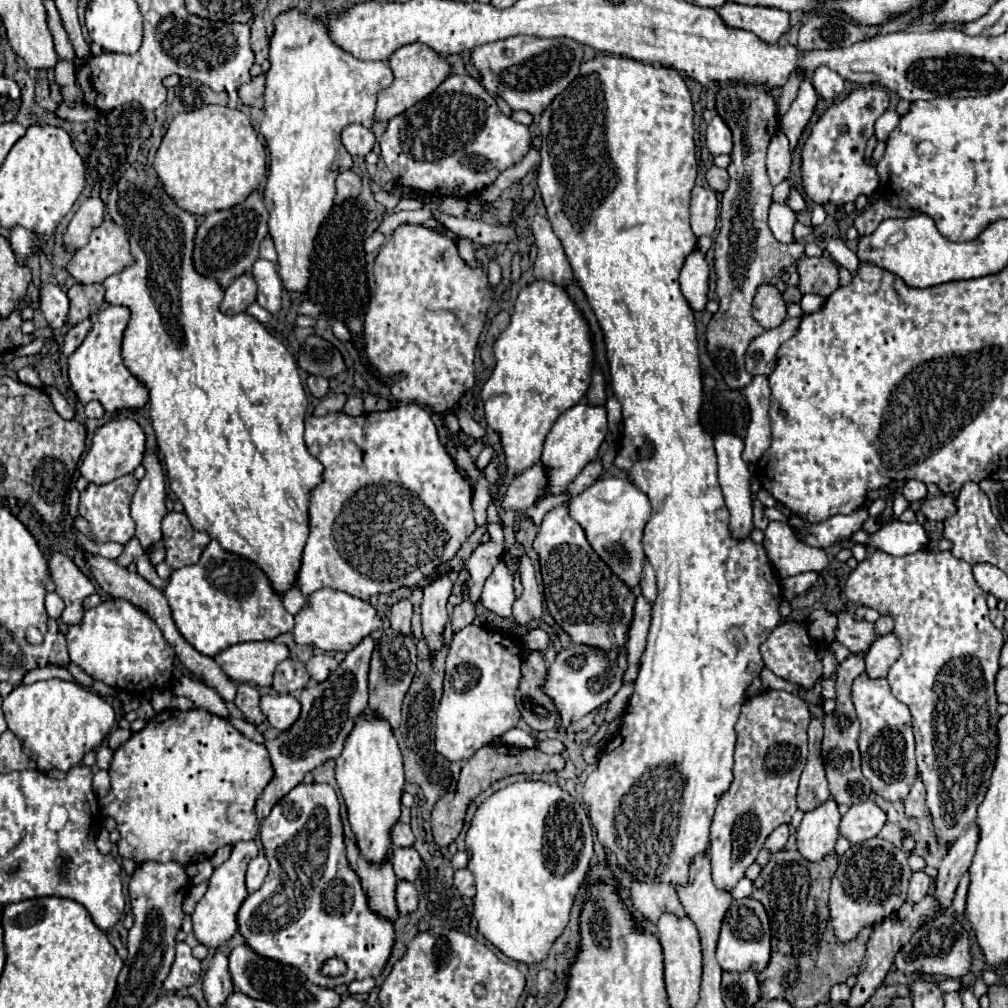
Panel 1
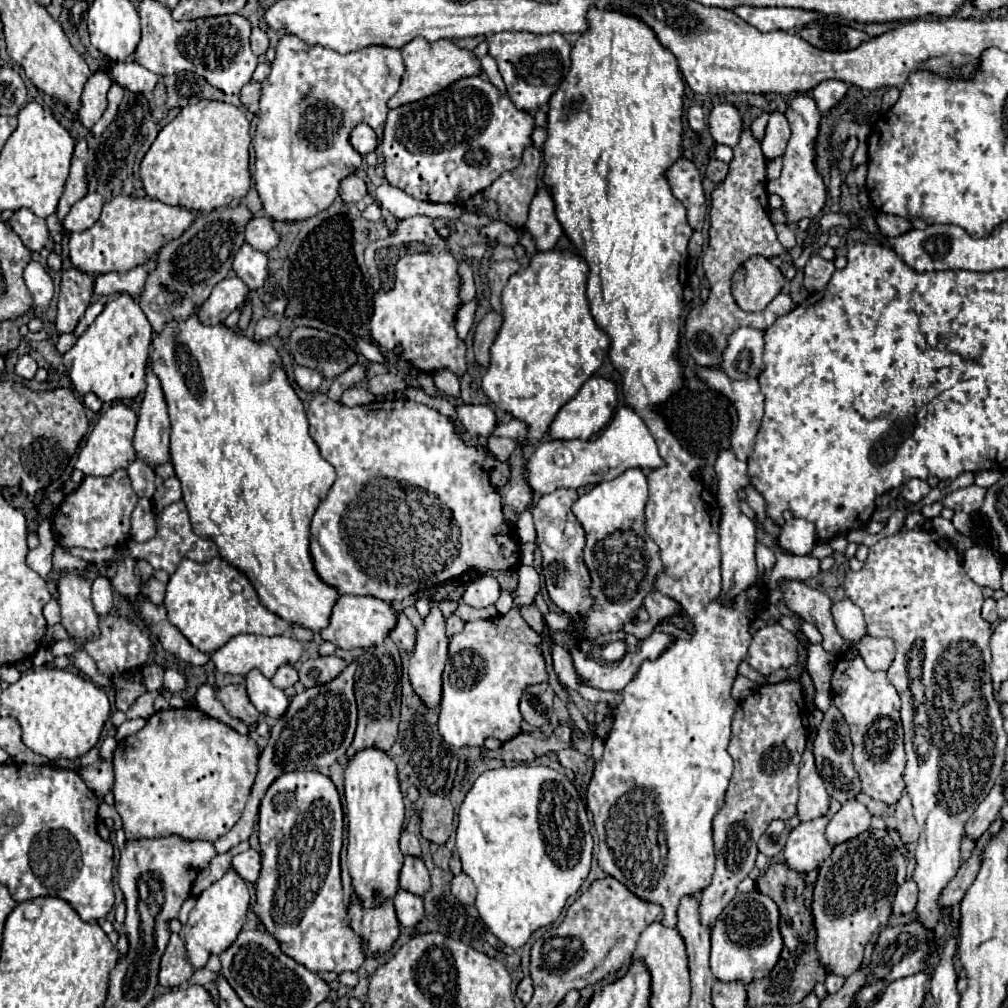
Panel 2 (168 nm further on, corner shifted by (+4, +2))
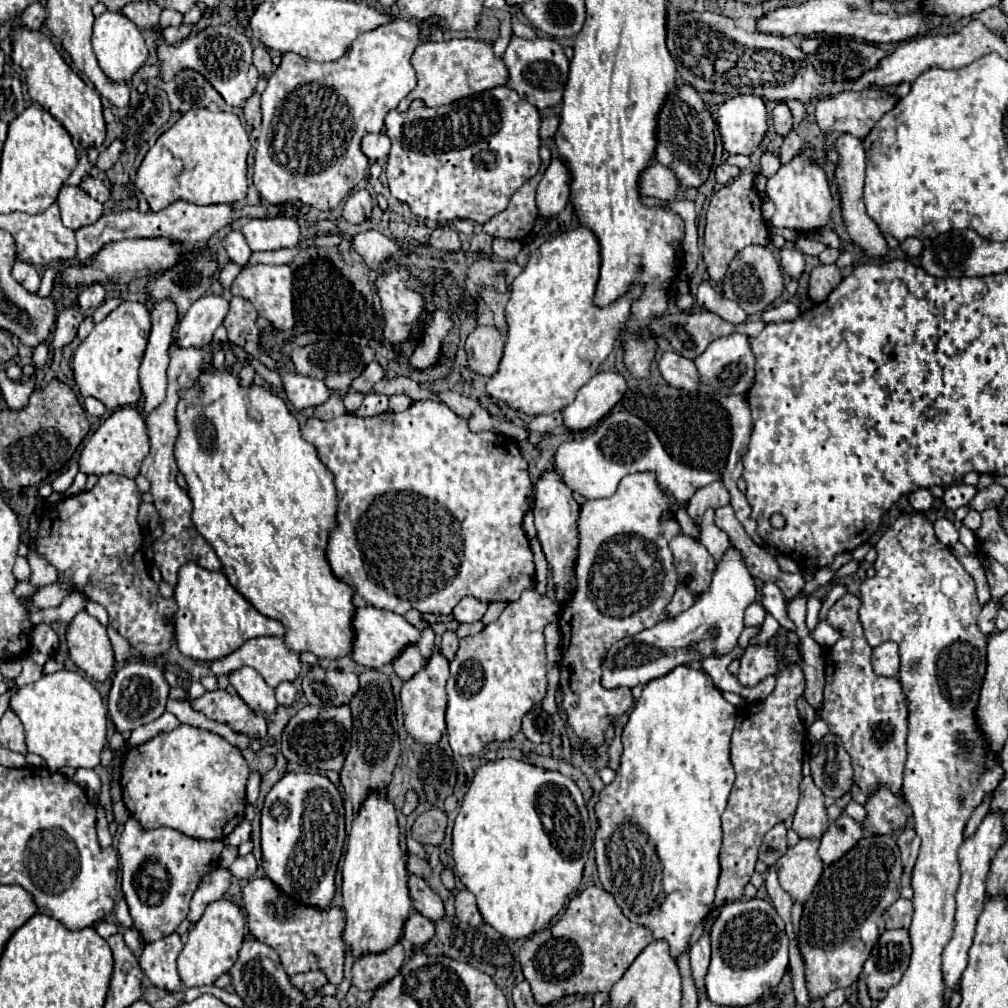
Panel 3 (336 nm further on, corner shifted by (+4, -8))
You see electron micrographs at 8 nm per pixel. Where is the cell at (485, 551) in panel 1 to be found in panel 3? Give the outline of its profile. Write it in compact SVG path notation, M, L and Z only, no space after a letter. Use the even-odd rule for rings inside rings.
M536 588L524 590L524 594L506 606L500 618L488 624L480 634L466 636L460 640L460 648L450 662L450 680L446 686L448 692L448 710L446 726L450 748L460 756L480 754L492 742L504 742L514 738L520 732L520 720L524 714L542 702L546 694L546 648L544 648L544 626L558 620L560 606L540 594Z

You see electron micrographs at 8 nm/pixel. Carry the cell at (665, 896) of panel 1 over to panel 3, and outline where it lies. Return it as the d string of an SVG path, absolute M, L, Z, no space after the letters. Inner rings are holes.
M588 886L568 902L564 918L524 942L520 948L520 964L534 1000L540 1006L548 1006L568 996L610 992L652 940L652 930L624 918L612 894L604 888Z

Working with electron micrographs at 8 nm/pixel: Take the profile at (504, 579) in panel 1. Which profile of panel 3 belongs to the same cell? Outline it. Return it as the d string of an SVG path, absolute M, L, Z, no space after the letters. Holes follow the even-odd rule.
M468 596L468 598L462 598L458 602L458 606L454 608L452 614L454 614L454 618L458 622L476 622L476 620L480 620L484 616L486 608L488 608L486 602L480 602L478 598Z

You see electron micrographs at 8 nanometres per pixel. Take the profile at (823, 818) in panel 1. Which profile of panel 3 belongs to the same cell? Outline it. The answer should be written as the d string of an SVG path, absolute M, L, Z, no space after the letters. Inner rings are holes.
M802 838L776 862L780 886L792 896L792 900L804 902L820 880L824 864L818 856L818 844L818 838Z

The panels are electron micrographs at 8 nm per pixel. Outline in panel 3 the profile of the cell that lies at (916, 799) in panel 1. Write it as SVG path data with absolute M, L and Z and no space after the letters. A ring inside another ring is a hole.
M904 828L898 838L896 838L898 846L900 846L900 854L902 854L902 864L906 872L912 872L916 856L918 856L918 848L920 848L920 838L914 832L914 828Z

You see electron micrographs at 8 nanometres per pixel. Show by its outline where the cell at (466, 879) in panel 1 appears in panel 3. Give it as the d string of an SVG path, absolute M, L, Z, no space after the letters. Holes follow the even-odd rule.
M462 888L458 894L456 894L456 916L462 920L462 922L468 922L470 926L478 926L482 924L482 916L478 912L478 906L476 906L476 898L474 894L468 890L468 888Z

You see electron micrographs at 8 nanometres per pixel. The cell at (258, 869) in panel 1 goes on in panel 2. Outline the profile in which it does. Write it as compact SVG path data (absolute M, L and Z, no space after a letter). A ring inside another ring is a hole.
M250 848L250 850L234 856L232 866L234 866L234 870L236 870L244 880L256 882L256 880L258 880L258 874L260 874L260 854Z

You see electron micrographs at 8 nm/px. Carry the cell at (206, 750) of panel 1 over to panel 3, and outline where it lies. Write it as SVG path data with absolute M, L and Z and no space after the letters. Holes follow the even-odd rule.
M180 724L170 732L162 732L152 740L126 750L120 766L122 802L130 812L130 816L140 822L142 830L174 828L190 838L222 840L244 818L248 776L250 776L250 766L236 746L228 744L222 736L212 734L208 730Z

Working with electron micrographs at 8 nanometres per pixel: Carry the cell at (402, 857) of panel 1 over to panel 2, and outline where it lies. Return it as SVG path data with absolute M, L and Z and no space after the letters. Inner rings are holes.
M414 856L404 858L404 866L400 872L400 888L416 896L424 896L430 890L430 874L422 858Z

